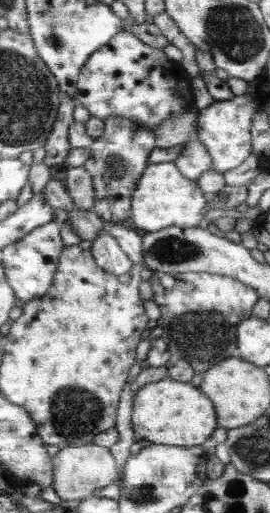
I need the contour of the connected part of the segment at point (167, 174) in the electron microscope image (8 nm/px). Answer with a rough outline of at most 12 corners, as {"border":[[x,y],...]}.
{"border":[[173,162],[148,164],[130,226],[196,227],[208,210]]}

